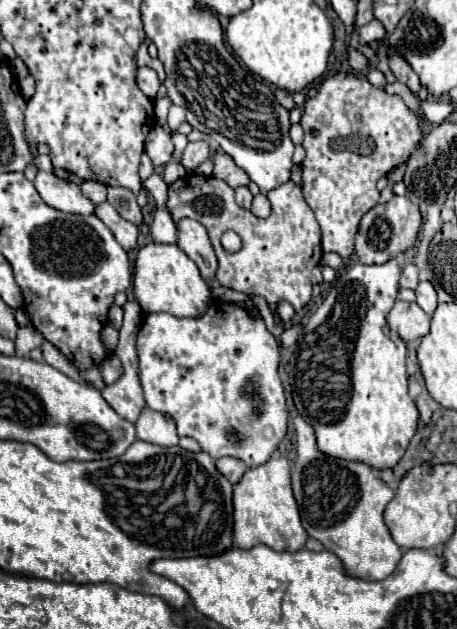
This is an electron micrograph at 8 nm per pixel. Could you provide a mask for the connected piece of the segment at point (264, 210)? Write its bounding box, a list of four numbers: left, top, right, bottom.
[251,194,271,218]

